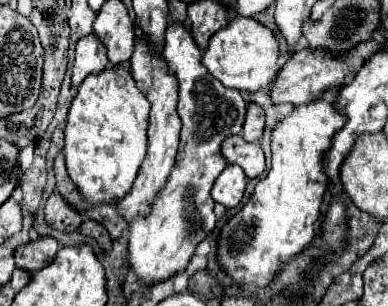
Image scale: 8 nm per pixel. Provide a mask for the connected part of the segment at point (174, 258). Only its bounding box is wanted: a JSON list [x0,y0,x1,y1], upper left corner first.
[127,22,245,286]

